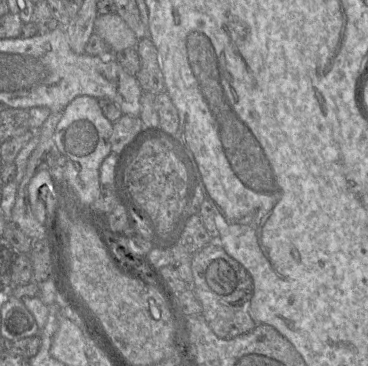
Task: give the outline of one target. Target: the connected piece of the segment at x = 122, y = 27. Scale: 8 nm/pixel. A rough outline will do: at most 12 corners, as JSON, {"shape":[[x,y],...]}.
{"shape":[[117,13],[99,14],[94,33],[112,53],[139,40]]}

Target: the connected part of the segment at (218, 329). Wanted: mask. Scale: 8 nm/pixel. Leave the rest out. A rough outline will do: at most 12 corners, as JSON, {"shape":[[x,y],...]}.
{"shape":[[219,241],[192,255],[190,287],[216,336],[256,327],[253,280]]}

